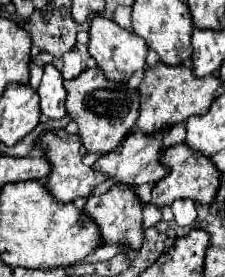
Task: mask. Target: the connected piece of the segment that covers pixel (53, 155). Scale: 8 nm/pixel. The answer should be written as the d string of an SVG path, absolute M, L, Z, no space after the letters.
M48 132L42 136L42 148L44 148L44 158L50 162L50 174L48 182L44 184L46 190L58 200L58 202L72 202L78 196L90 196L92 190L104 182L102 172L94 172L90 166L82 164L82 154L80 154L80 138L70 136L66 132Z

